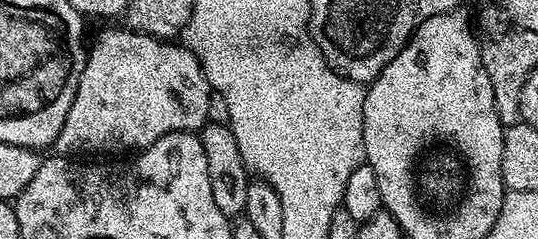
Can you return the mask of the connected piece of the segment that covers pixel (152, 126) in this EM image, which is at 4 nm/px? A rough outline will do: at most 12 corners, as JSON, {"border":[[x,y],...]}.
{"border":[[90,43],[56,155],[140,151],[207,125],[182,44]]}

